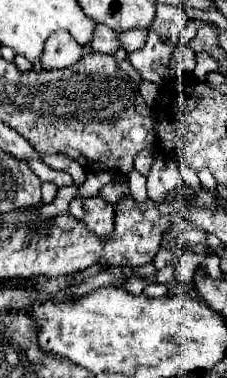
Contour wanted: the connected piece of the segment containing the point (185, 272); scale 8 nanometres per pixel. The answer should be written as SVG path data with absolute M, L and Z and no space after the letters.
M182 253L181 255L182 256L179 257L178 264L176 265L175 279L178 282L188 284L193 281L194 270L196 266L198 266L198 264L202 264L202 259L205 259L206 257L199 256L194 253Z

